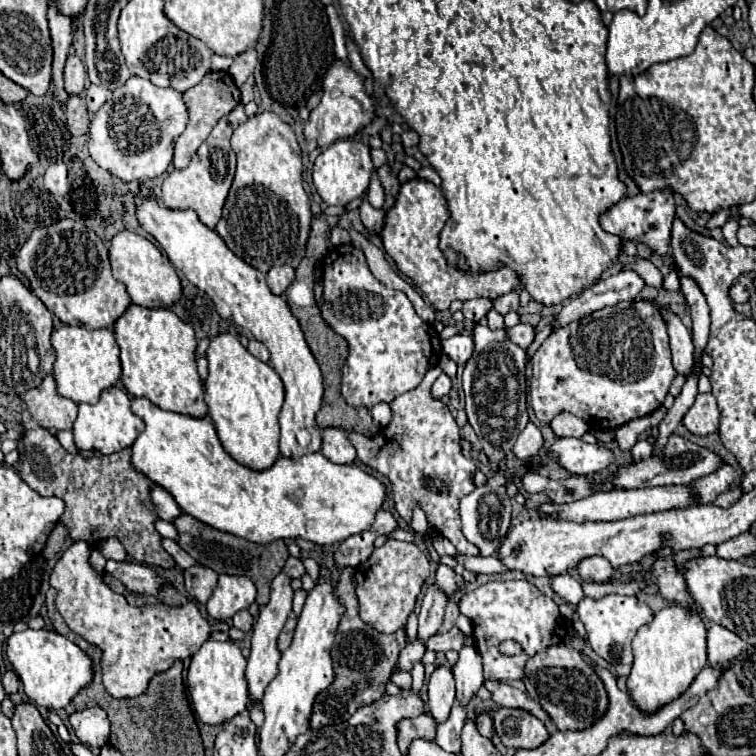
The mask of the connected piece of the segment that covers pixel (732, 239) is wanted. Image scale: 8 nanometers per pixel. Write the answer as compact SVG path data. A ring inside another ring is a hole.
M731 219L727 225L723 225L723 237L725 237L729 247L737 247L739 245L737 243L737 227L739 227L737 219Z

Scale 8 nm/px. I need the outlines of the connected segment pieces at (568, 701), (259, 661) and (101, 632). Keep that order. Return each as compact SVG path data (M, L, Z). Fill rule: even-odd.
M563 643L533 655L525 665L523 683L529 697L541 703L559 731L577 731L591 727L607 709L607 691L603 681L583 659L583 655Z
M279 573L271 583L271 599L269 603L259 611L257 623L253 625L253 637L251 637L251 657L247 661L247 683L249 683L249 697L261 699L265 687L275 679L277 675L277 663L281 659L281 651L277 649L277 639L281 633L281 627L285 625L289 613L291 613L291 601L293 601L293 589L291 589L291 577L285 573Z
M85 541L73 543L63 553L63 557L57 561L57 565L51 573L51 587L57 589L57 609L63 615L69 629L75 631L77 635L81 635L85 641L89 641L101 649L103 685L109 691L109 695L113 695L117 699L143 695L147 691L153 675L167 671L179 659L185 661L191 655L195 655L201 649L201 645L211 637L211 633L215 629L225 631L223 623L217 623L217 627L215 627L207 619L203 619L199 609L191 601L187 605L181 605L181 607L169 607L165 603L143 605L143 607L129 605L123 595L117 595L109 589L109 585L103 581L103 573L99 573L97 569L91 567L89 553L91 553L91 547Z

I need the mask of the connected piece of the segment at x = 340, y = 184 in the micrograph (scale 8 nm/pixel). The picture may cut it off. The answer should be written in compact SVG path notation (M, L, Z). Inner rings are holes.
M343 139L343 141L333 143L329 149L325 149L315 159L313 183L317 187L317 193L321 195L321 199L327 205L343 205L345 207L353 199L365 195L373 171L375 171L375 165L373 165L373 159L371 159L371 147L361 143L361 141Z

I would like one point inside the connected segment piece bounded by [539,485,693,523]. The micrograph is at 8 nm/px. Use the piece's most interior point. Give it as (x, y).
(608, 505)

